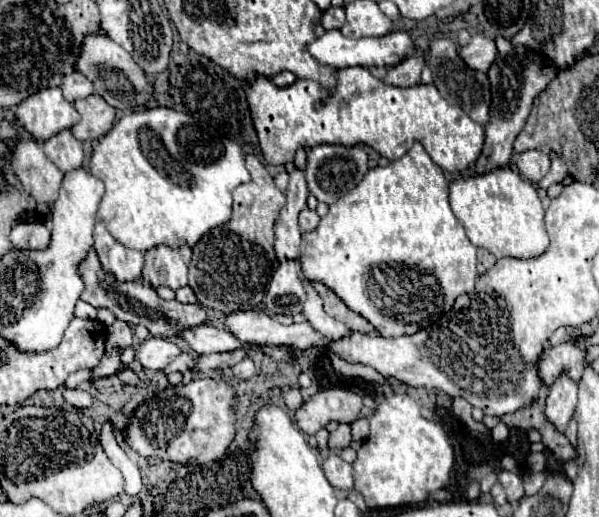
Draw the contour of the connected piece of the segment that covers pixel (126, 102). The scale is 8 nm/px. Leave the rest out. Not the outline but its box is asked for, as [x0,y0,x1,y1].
[75,32,153,112]

